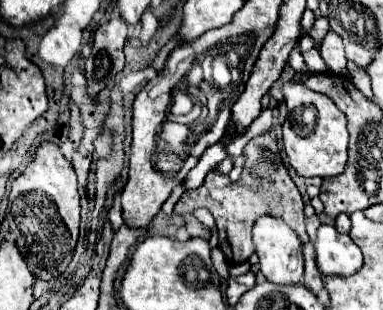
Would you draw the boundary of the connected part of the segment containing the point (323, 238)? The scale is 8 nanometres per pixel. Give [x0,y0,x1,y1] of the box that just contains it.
[315,225,363,277]

